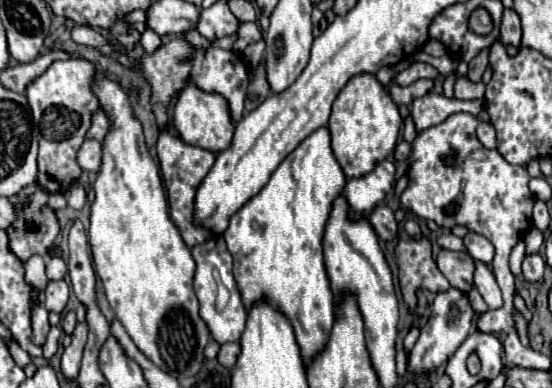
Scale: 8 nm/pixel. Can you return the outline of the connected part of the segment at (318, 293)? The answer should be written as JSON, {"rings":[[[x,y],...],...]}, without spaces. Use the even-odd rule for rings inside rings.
{"rings":[[[326,127],[314,131],[310,137],[306,137],[300,147],[296,147],[272,173],[270,181],[262,187],[258,195],[254,195],[240,211],[236,211],[230,217],[228,229],[224,231],[224,241],[228,245],[228,251],[234,257],[234,279],[242,295],[242,303],[246,311],[258,301],[272,303],[280,313],[288,317],[292,323],[304,367],[308,367],[308,359],[324,347],[328,341],[328,331],[334,323],[334,303],[332,303],[332,289],[328,283],[328,275],[324,269],[324,257],[322,257],[322,235],[326,227],[328,213],[332,209],[332,201],[340,195],[344,189],[346,177],[332,155],[330,149],[330,133]]]}

